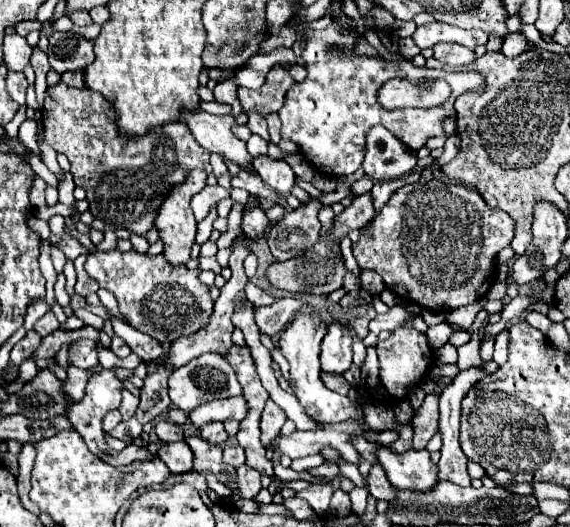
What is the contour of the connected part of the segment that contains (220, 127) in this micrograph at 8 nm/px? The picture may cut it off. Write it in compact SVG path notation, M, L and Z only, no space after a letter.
M198 111L196 115L184 115L184 123L190 127L192 135L206 151L228 157L236 161L242 169L246 169L246 165L252 163L252 157L246 151L246 143L234 137L232 133L232 125L236 123L236 117L234 119L232 115L216 117Z

